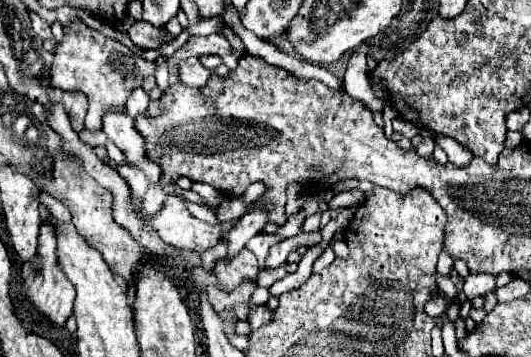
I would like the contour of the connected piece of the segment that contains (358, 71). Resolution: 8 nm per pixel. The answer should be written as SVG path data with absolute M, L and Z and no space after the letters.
M366 40L360 48L356 48L350 54L348 68L346 68L346 74L344 74L344 90L346 90L346 94L350 98L360 100L370 110L382 112L384 100L374 96L374 90L372 90L372 86L368 84L368 78L366 78L366 70L368 70L366 68L366 54L368 54L368 48L370 48L370 40Z

